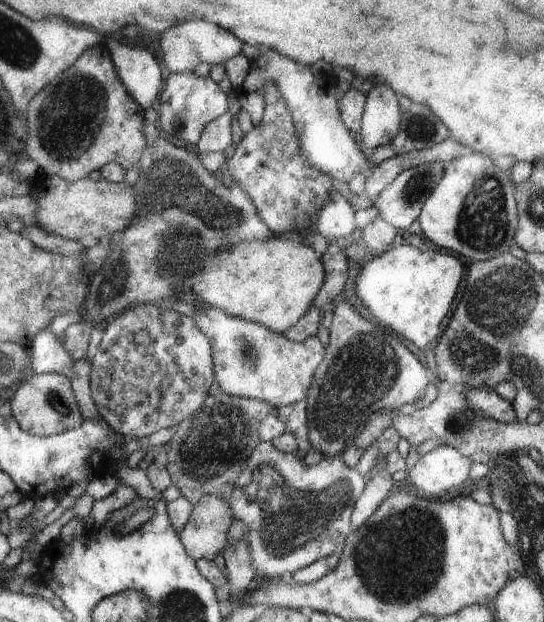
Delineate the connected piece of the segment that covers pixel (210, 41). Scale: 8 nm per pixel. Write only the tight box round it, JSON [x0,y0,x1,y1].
[160,22,242,72]

